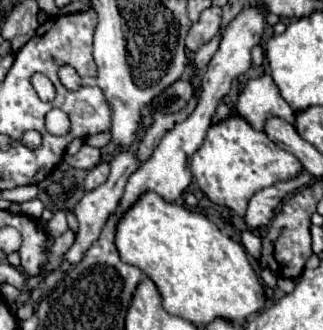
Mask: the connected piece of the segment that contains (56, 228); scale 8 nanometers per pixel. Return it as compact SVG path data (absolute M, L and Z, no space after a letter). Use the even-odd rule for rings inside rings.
M54 213L52 221L46 227L46 231L48 231L50 237L60 237L66 229L68 229L68 223L66 223L66 215L64 213Z

